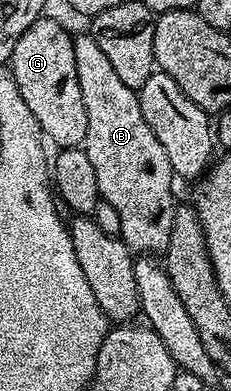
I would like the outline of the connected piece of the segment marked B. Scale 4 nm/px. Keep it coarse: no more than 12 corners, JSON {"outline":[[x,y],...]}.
{"outline":[[94,35],[74,37],[82,147],[132,253],[166,253],[173,173]]}

